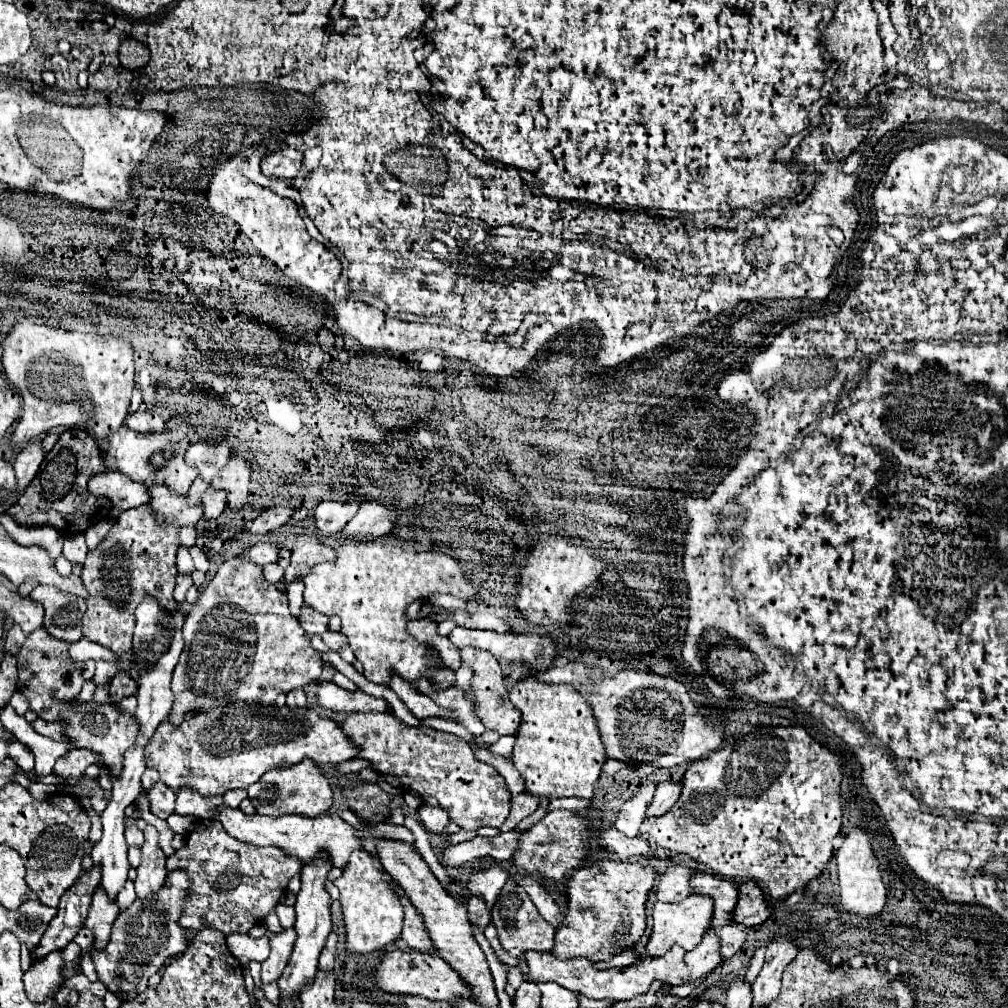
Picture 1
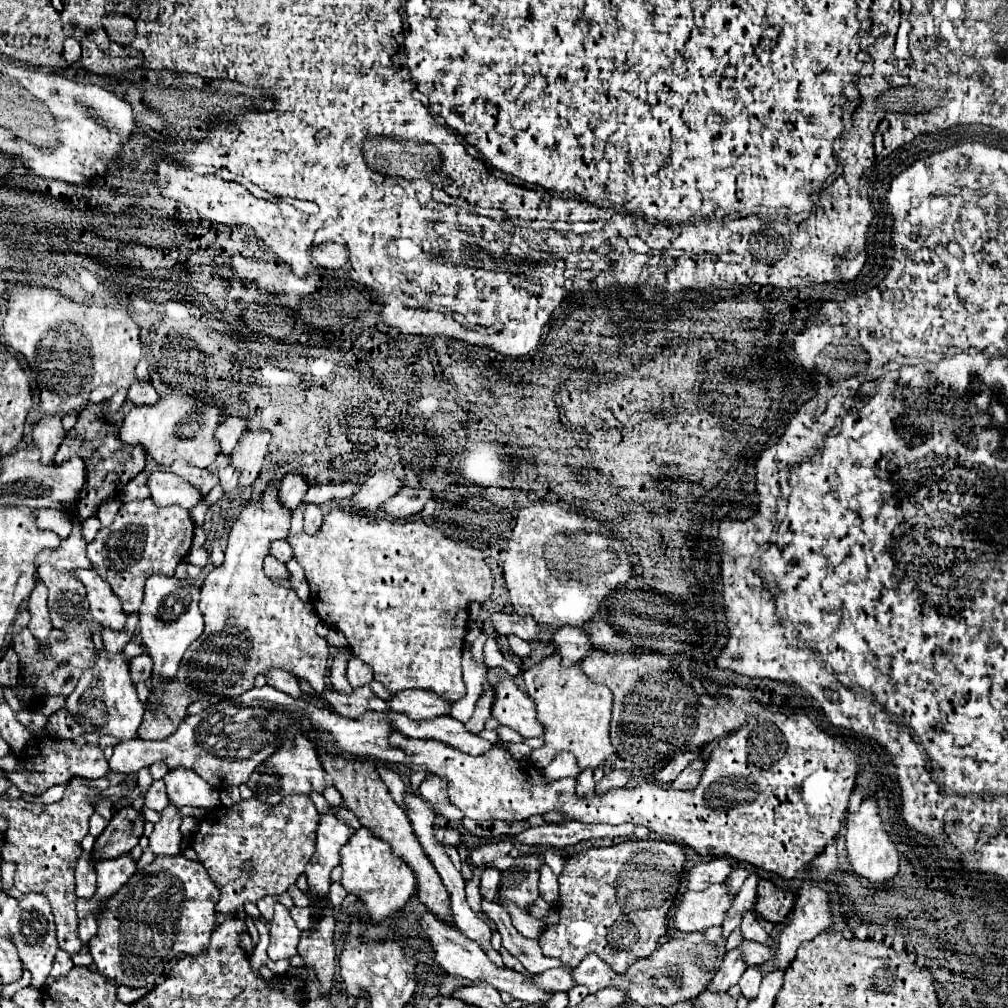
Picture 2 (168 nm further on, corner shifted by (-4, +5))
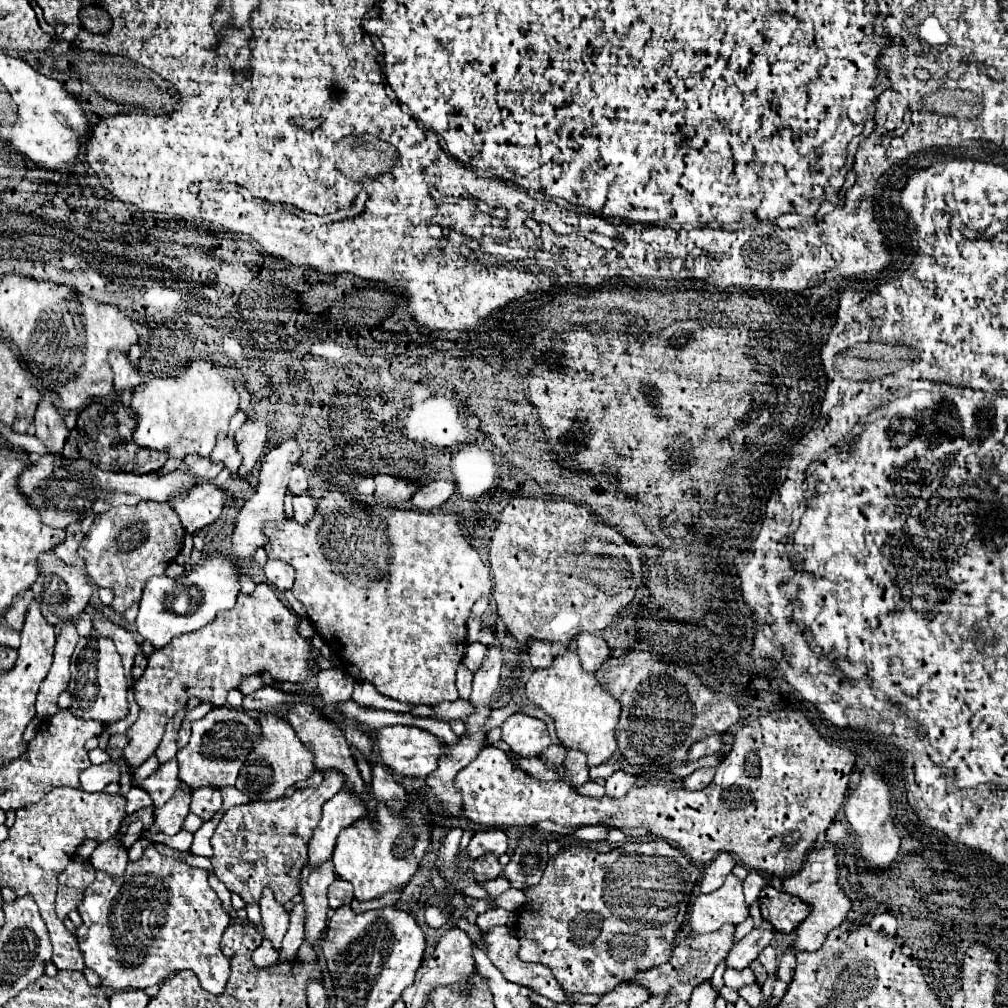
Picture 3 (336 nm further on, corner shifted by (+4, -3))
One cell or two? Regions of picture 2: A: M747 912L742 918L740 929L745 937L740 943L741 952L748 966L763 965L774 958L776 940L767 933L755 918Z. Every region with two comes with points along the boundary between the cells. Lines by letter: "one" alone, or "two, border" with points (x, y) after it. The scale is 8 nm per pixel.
A: two, border (744, 938), (755, 940), (773, 949)

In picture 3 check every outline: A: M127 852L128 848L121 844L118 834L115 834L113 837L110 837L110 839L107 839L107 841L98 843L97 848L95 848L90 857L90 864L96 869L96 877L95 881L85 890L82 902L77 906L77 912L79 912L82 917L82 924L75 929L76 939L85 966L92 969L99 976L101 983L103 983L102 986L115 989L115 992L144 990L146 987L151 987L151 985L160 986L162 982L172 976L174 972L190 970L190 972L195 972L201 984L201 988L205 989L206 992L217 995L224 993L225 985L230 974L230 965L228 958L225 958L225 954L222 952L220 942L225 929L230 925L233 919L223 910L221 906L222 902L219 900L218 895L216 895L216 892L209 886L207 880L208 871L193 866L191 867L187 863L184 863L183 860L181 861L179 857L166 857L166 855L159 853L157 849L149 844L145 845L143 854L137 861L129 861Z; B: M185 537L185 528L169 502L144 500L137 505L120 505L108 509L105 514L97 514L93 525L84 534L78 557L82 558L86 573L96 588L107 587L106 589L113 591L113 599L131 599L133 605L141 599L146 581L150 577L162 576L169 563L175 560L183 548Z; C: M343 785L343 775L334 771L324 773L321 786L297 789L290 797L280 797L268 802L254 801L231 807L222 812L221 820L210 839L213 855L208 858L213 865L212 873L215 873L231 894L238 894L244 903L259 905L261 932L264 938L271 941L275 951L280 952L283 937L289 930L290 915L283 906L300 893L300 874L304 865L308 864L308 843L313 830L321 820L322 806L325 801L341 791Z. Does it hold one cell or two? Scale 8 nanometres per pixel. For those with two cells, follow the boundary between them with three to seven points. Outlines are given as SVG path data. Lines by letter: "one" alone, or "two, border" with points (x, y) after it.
A: two, border (129, 861), (119, 876), (111, 876), (104, 871), (96, 872)
B: one
C: two, border (258, 903), (261, 893), (267, 888), (282, 906)

